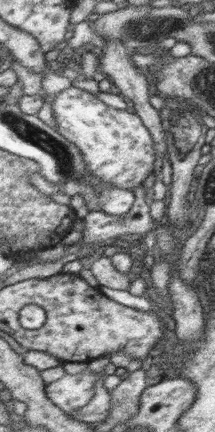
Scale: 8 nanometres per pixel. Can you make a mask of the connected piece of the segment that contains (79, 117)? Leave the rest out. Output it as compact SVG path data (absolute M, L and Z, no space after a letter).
M72 86L53 98L53 117L58 132L80 149L87 170L101 182L133 191L154 171L154 143L149 130L136 114L113 109L94 94Z

